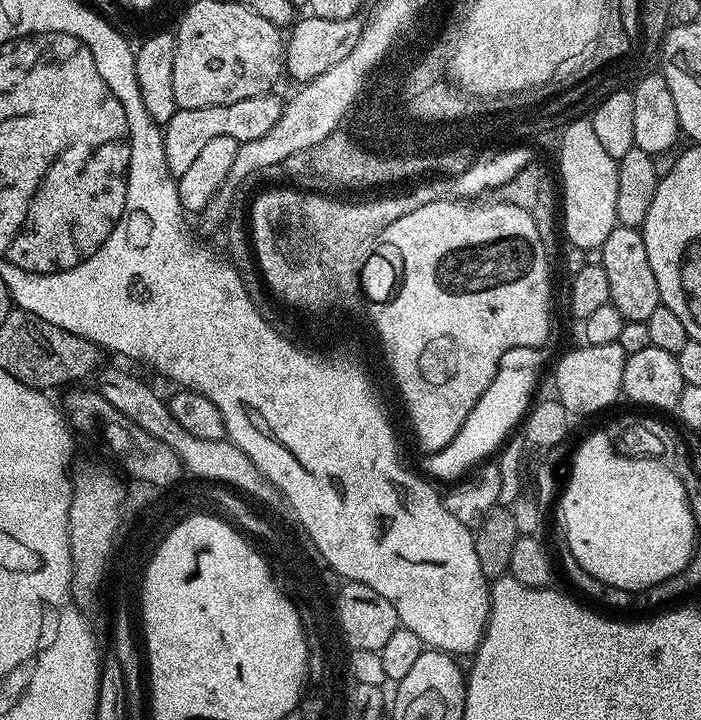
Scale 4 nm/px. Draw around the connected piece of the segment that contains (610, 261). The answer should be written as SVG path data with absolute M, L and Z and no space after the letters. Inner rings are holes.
M618 226L606 234L606 242L601 248L600 265L606 270L606 279L610 281L610 303L616 307L618 314L622 314L624 321L647 321L661 303L658 281L654 279L654 270L650 270L650 257L646 254L643 231L630 226Z

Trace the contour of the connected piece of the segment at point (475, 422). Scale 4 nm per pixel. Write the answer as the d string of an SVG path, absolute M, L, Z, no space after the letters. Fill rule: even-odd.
M515 347L502 354L500 368L494 381L487 387L486 393L478 400L477 406L455 435L453 442L442 450L425 453L421 471L432 480L434 478L450 484L465 477L472 466L477 467L486 456L493 454L509 439L510 433L523 421L534 400L532 396L538 382L538 372L544 364L543 351L540 348Z

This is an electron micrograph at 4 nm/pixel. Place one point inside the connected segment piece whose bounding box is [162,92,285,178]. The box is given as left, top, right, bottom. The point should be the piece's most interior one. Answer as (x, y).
(185, 136)

